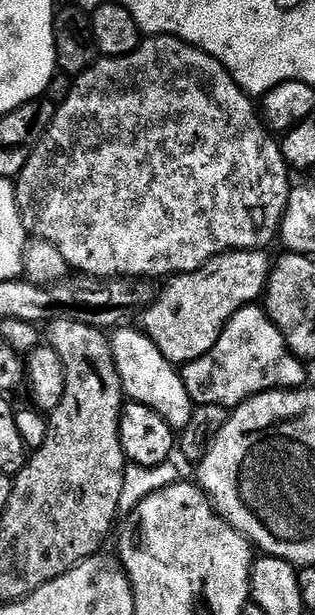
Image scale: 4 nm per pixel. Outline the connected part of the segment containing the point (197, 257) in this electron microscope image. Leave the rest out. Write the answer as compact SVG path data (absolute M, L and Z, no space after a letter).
M169 34L146 37L141 48L134 54L98 57L96 64L76 79L72 92L58 105L51 128L19 175L20 185L25 185L25 190L29 193L29 202L33 205L37 226L41 229L40 237L61 249L74 271L102 280L118 276L134 280L141 280L146 276L153 279L160 274L176 276L197 270L207 264L210 258L216 258L218 254L228 254L231 250L269 248L273 241L278 241L282 219L287 213L287 203L291 195L290 171L278 139L272 138L274 135L267 126L265 131L253 102L254 99L245 93L245 89L218 58L212 58L208 52L194 46L192 42L184 42L183 39L173 38Z

